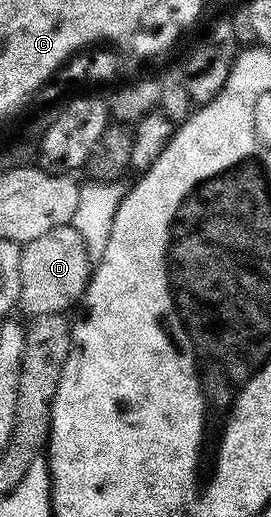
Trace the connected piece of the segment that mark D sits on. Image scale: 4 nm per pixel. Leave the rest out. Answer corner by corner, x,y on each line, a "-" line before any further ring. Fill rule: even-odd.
71,224
46,233
38,241
25,244
22,249
21,310
29,318
67,314
83,298
94,275
93,262
86,245
87,238

